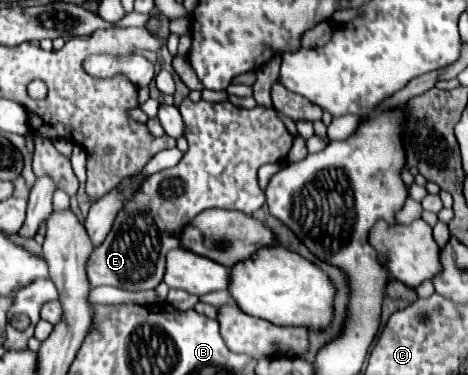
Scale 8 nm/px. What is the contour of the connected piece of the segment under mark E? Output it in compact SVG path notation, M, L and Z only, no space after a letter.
M185 97L179 105L179 111L187 123L189 151L183 155L183 159L175 167L163 169L147 177L141 191L117 215L113 229L109 231L105 241L91 253L87 261L87 277L91 287L113 285L125 291L155 289L163 279L167 251L179 247L179 231L183 231L183 227L195 215L211 207L235 209L247 215L255 213L265 203L265 193L257 183L257 169L265 163L283 161L293 145L293 137L285 129L283 121L277 117L275 109L269 109L269 107L257 105L253 109L241 109L229 101L209 103L201 99L193 103L189 97Z

